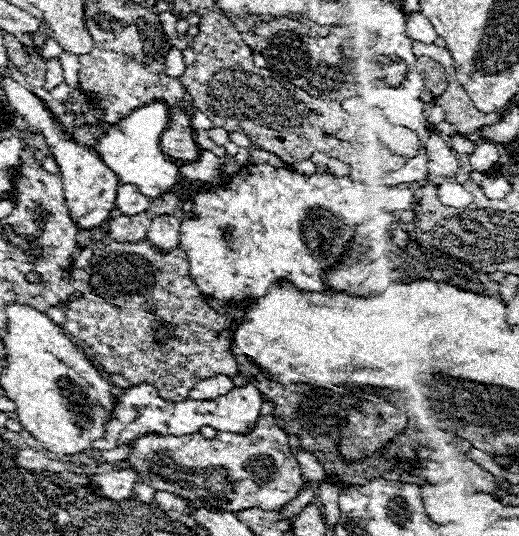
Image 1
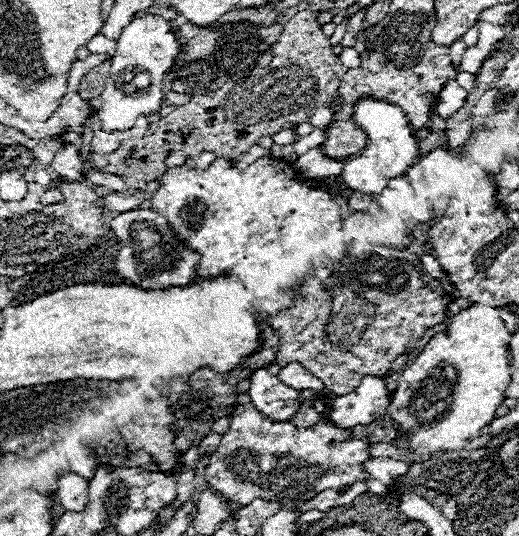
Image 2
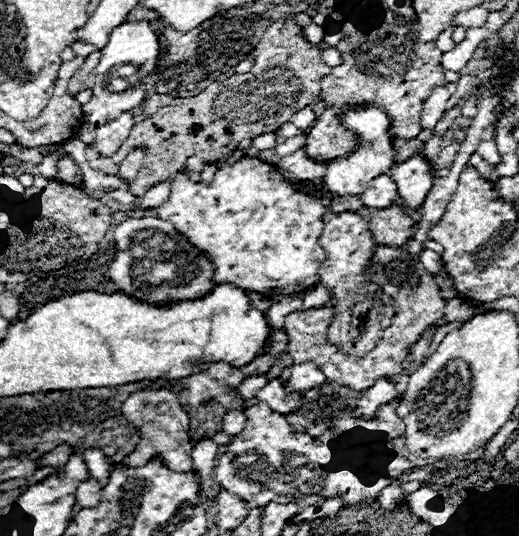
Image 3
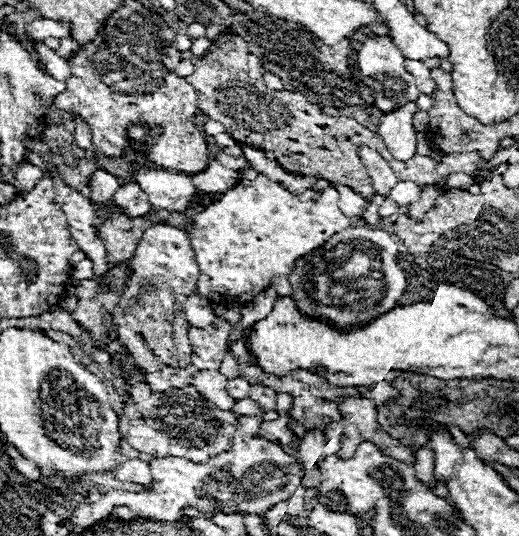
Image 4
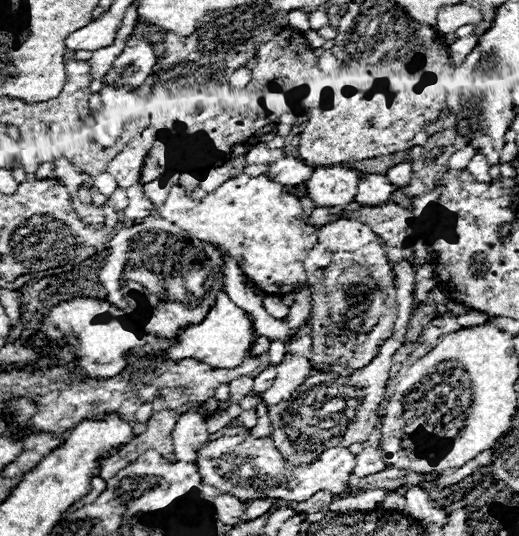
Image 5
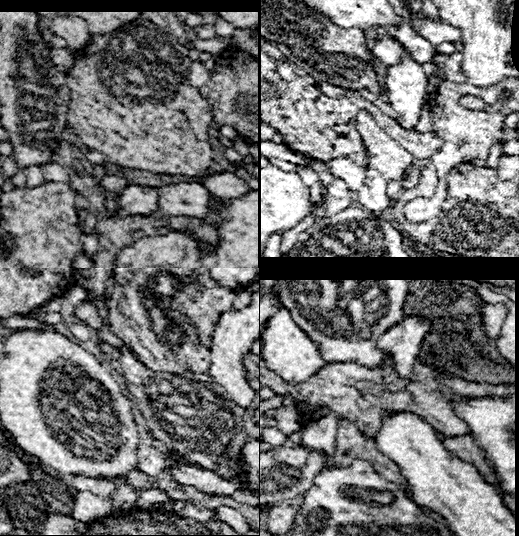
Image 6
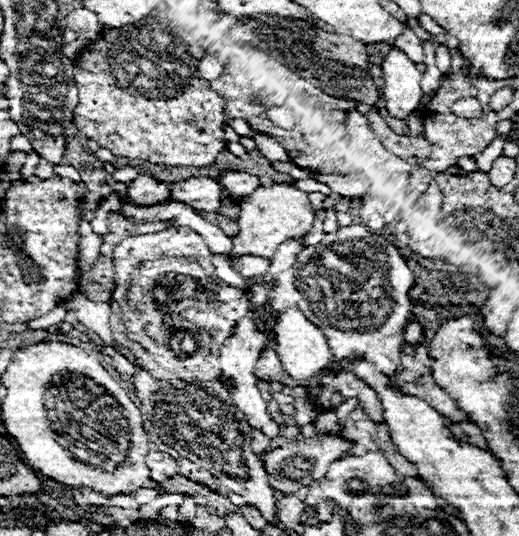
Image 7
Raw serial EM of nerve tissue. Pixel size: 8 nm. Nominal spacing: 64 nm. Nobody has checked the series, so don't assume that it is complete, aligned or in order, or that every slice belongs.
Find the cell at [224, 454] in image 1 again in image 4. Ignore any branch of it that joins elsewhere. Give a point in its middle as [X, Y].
[255, 475]

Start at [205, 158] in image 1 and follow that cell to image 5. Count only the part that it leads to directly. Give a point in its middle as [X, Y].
[288, 171]

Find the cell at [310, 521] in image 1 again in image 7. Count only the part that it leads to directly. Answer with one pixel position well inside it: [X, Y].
[289, 510]

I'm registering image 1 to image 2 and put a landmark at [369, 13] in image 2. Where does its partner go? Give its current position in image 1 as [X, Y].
[157, 19]

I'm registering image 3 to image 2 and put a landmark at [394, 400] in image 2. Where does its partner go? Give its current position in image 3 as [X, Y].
[408, 399]

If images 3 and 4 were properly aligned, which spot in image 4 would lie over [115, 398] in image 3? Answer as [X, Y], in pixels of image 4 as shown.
[409, 388]

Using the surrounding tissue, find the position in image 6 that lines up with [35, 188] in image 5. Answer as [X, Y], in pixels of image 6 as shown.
[479, 176]

